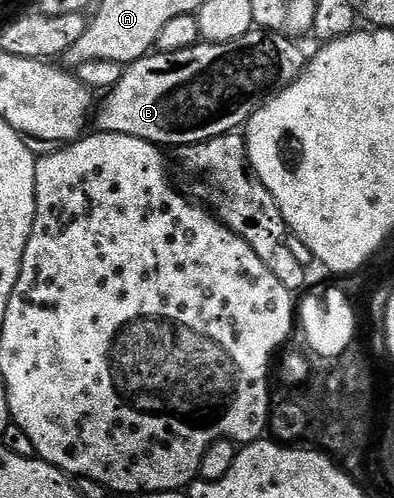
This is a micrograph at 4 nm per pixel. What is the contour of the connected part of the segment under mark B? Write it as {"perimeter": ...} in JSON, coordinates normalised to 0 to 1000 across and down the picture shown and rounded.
{"perimeter":[[[637,58],[622,72],[589,84],[503,84],[490,96],[454,104],[386,104],[315,139],[307,161],[249,207],[236,229],[254,263],[266,269],[338,273],[406,297],[442,297],[541,281],[624,255],[650,221],[690,189],[721,181],[759,155],[774,131],[766,90],[751,88],[716,64]]]}

